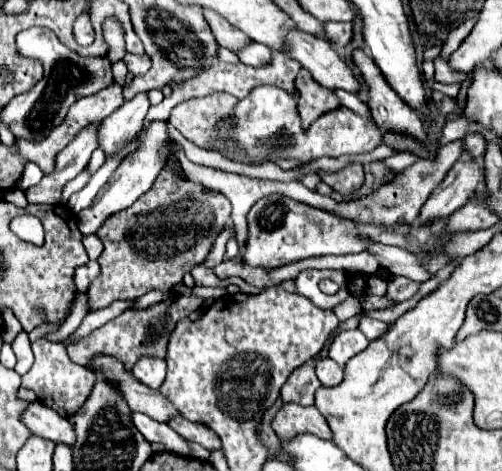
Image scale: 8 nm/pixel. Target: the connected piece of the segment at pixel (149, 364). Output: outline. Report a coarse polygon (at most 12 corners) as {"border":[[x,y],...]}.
{"border":[[141,356],[133,376],[149,388],[165,380],[165,360]]}

